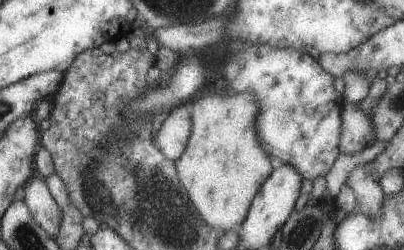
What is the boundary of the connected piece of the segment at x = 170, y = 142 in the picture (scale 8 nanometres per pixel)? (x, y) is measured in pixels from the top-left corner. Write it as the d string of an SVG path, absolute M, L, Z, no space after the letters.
M180 105L169 111L157 123L155 145L172 162L178 161L186 150L192 131L190 106Z

